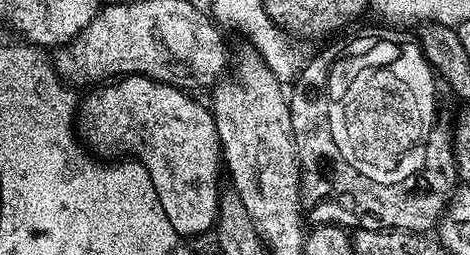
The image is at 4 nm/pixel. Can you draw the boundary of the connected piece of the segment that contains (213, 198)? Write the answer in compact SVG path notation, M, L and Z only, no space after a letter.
M125 76L91 91L95 90L84 100L82 97L77 108L77 132L86 147L95 154L123 152L119 154L126 154L143 164L155 180L157 198L161 198L161 206L165 206L169 222L173 222L173 230L177 230L180 238L199 236L210 228L212 231L217 224L221 199L221 149L215 116L210 107L206 103L198 104L190 100L187 97L190 95L184 89L161 84L158 80L150 80L148 76Z

